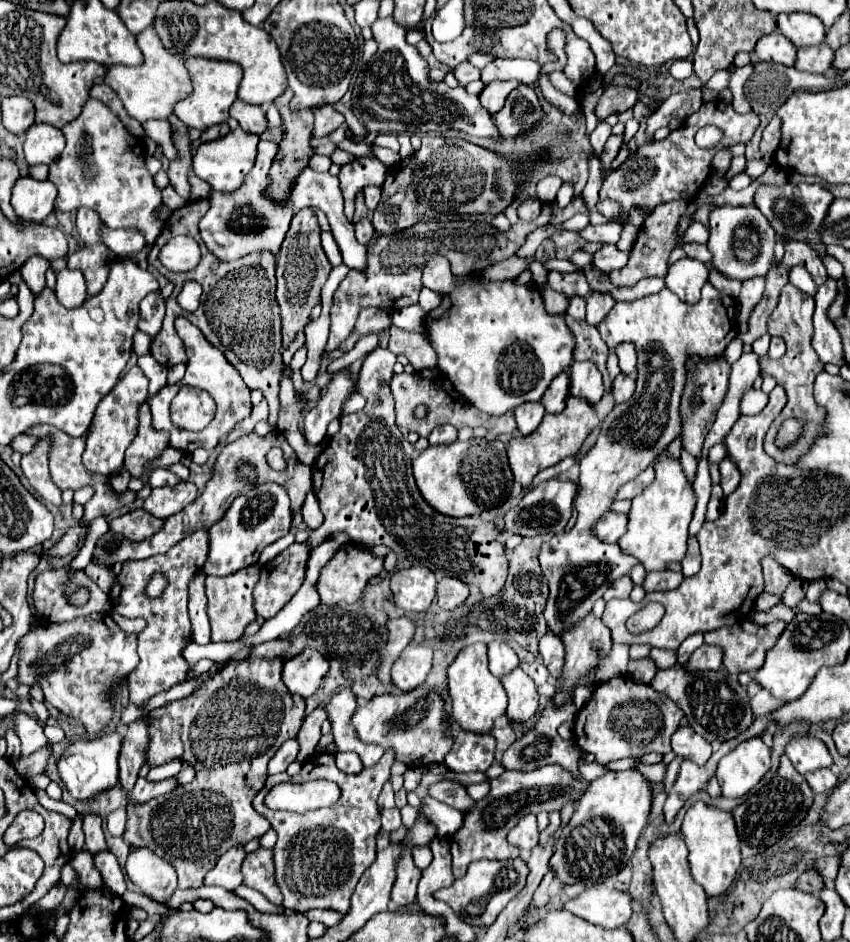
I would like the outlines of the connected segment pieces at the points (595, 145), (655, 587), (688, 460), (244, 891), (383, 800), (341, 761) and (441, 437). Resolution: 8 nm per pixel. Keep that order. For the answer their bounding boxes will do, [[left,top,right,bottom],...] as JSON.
[[590,124,610,154],[642,570,684,594],[680,450,698,484],[234,886,284,914],[378,782,394,808],[336,752,364,774],[428,426,458,444]]

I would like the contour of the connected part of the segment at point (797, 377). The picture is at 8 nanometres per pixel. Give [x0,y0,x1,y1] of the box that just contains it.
[760,284,826,444]

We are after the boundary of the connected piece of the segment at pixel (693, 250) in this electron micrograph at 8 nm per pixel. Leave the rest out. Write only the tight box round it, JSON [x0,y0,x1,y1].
[682,244,712,264]

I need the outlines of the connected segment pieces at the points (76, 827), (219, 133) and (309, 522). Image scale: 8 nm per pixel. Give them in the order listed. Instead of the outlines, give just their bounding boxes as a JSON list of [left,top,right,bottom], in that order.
[[68,816,84,852],[200,122,230,142],[302,492,324,528]]

